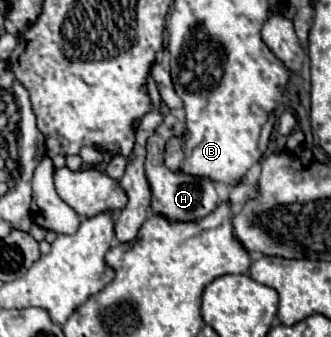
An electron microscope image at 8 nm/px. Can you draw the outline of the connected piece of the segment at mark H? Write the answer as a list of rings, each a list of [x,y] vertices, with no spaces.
[[[167,114],[155,134],[147,140],[147,160],[145,160],[145,174],[151,186],[151,210],[159,216],[165,216],[171,222],[197,222],[209,216],[217,208],[217,192],[215,184],[207,178],[193,178],[181,172],[171,172],[163,166],[163,148],[165,142],[173,134],[183,134],[183,122],[179,122],[173,114]]]

